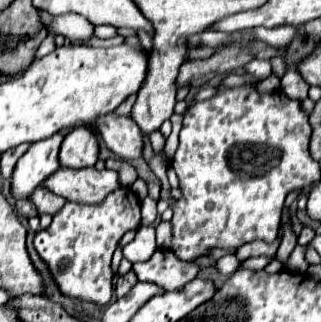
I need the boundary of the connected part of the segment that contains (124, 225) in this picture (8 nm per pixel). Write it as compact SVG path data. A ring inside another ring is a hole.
M120 188L116 194L110 194L102 204L78 204L78 202L66 202L66 206L54 216L52 224L46 230L40 230L34 238L34 246L40 254L40 258L50 266L54 280L58 282L58 288L66 296L84 298L96 304L106 304L112 296L112 254L120 242L120 238L140 226L140 200L130 188Z

